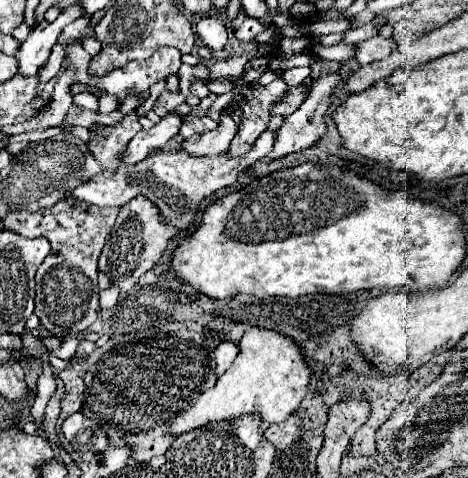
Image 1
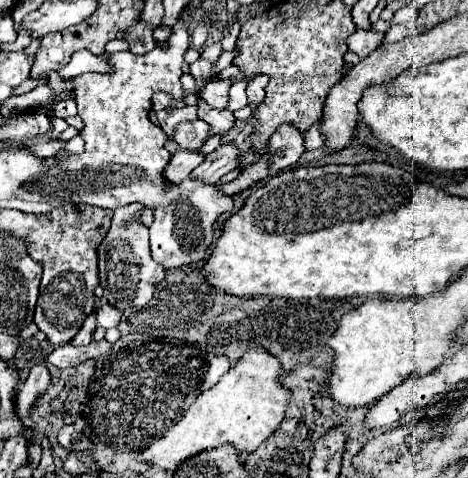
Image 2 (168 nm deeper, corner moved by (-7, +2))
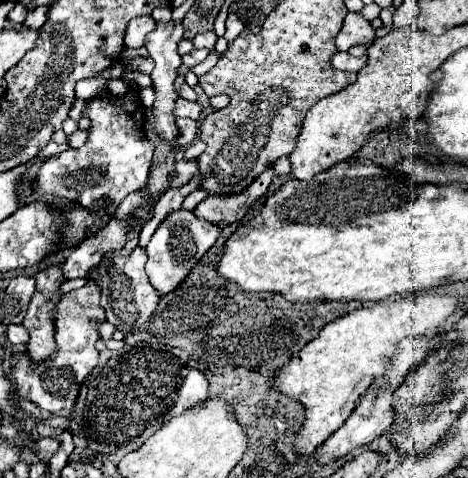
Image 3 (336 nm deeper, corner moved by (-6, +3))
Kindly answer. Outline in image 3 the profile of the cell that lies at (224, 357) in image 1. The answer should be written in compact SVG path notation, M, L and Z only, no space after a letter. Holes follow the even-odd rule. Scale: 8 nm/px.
M186 369L182 387L178 387L174 405L166 411L166 415L162 417L162 423L168 423L170 419L182 415L186 409L202 405L206 399L208 399L208 381L206 381L206 377L200 371Z

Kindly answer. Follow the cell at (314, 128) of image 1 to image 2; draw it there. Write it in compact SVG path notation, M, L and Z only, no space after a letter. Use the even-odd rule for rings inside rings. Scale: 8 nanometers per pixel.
M281 124L269 142L269 152L263 154L259 162L247 166L233 182L223 186L225 194L237 194L253 182L289 168L305 154L305 134L293 124Z

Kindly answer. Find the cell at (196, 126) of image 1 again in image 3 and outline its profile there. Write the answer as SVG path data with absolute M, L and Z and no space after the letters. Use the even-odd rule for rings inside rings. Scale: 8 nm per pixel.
M176 119L176 125L180 129L180 133L178 133L178 145L180 147L188 147L196 139L198 123L190 121L190 119Z

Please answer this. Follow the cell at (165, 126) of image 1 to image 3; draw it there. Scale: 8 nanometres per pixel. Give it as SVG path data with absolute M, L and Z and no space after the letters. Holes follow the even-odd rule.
M178 99L176 103L178 103L178 109L176 109L176 115L178 117L192 117L192 119L198 119L200 117L200 107L194 101Z

